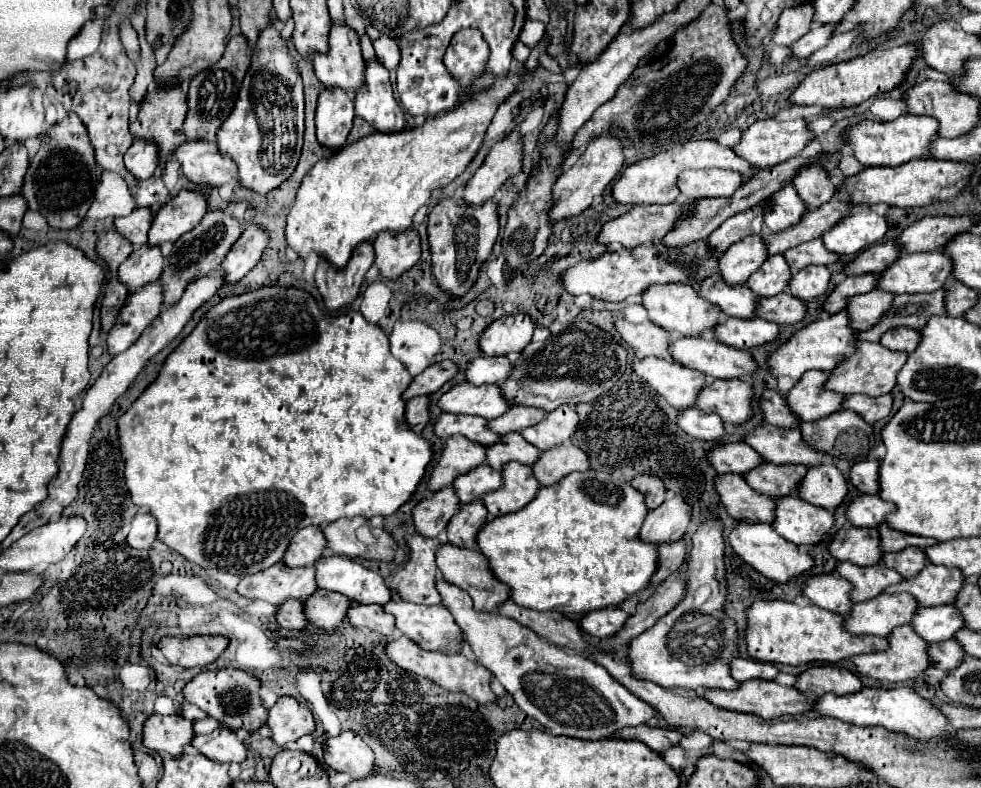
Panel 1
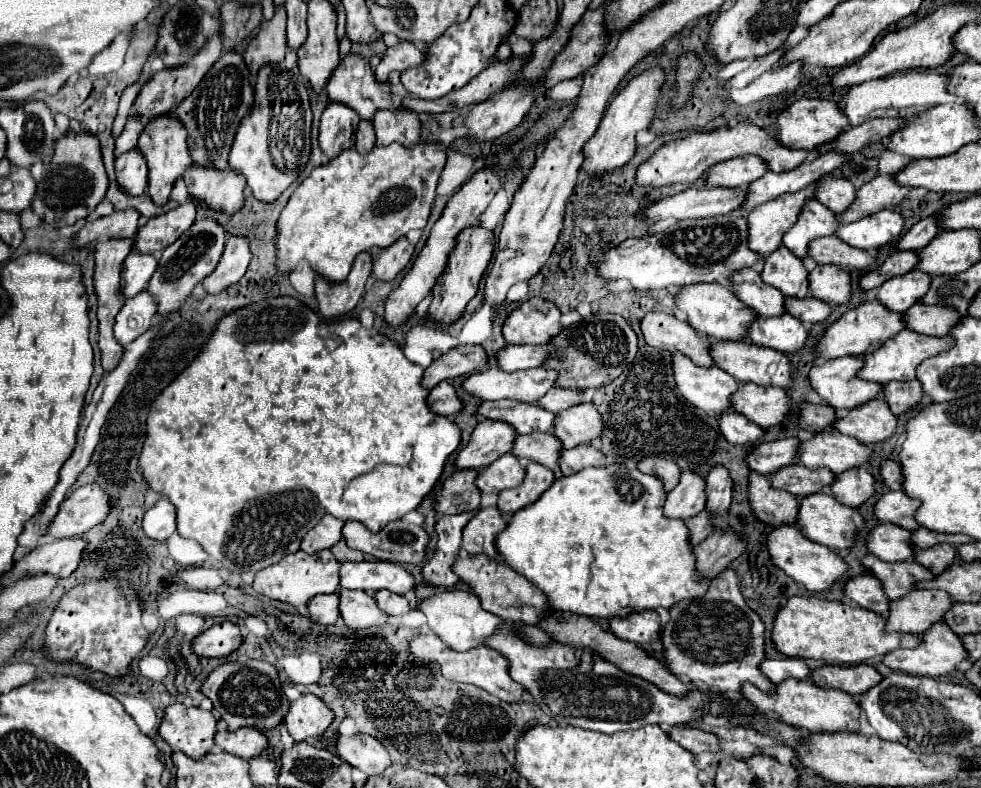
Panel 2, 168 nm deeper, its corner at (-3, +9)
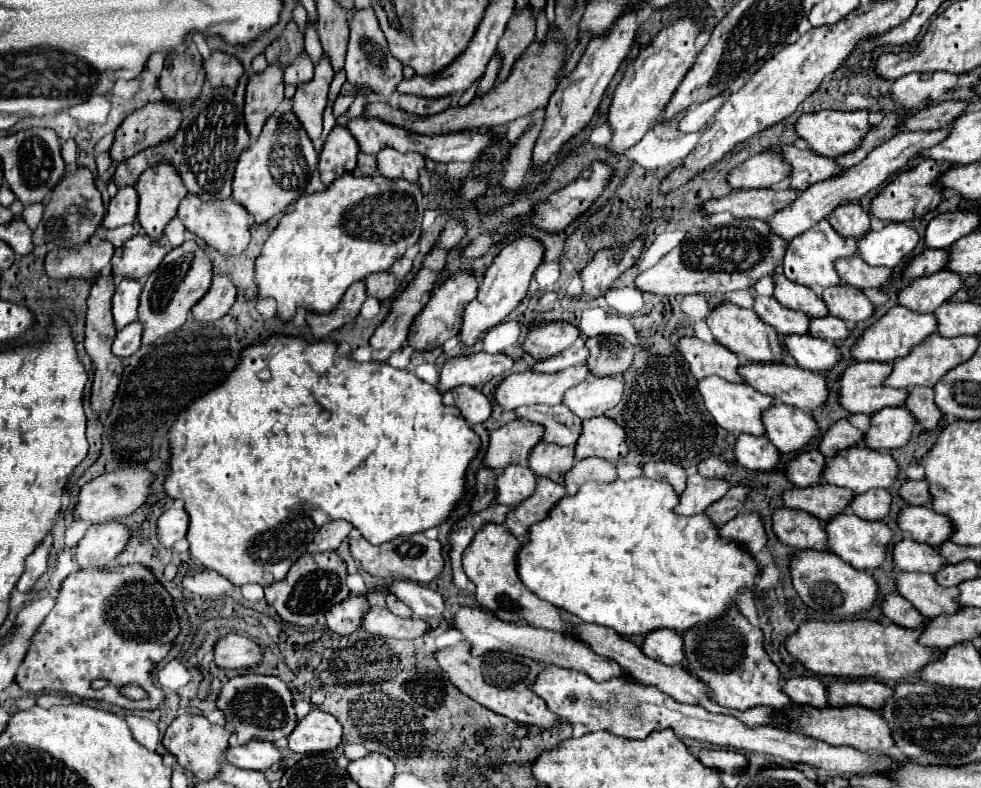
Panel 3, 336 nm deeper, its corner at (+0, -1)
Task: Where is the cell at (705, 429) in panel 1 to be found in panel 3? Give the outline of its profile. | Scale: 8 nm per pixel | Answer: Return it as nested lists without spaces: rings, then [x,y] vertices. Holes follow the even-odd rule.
[[[737,434],[733,444],[735,458],[741,466],[749,470],[773,470],[779,462],[779,450],[769,442],[769,438],[753,434]]]

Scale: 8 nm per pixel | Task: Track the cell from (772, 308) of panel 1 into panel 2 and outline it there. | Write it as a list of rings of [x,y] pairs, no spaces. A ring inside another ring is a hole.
[[[786,298],[786,312],[792,314],[794,318],[802,320],[806,326],[814,326],[820,322],[826,322],[832,314],[832,306],[818,300],[818,298],[804,298],[804,300],[796,300],[796,298]]]

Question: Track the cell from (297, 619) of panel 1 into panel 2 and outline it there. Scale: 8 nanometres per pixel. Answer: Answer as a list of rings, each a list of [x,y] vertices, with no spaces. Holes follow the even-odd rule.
[[[324,594],[316,596],[310,600],[308,610],[310,610],[310,620],[318,624],[336,624],[340,620],[340,594]]]

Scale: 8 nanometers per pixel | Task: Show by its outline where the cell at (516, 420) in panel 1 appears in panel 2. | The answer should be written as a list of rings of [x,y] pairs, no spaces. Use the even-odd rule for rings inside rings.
[[[554,386],[546,396],[540,398],[540,406],[548,408],[550,412],[562,412],[566,408],[572,408],[576,404],[584,402],[584,392],[582,390],[568,390],[568,388],[560,388]]]

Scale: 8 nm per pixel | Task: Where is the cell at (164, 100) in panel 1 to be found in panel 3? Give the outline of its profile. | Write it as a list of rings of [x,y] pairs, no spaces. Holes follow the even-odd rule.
[[[161,162],[145,170],[135,188],[139,194],[139,224],[147,236],[159,238],[187,194],[185,184],[169,162]]]

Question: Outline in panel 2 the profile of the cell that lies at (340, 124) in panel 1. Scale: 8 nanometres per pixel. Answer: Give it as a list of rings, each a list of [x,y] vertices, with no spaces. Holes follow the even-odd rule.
[[[330,102],[320,120],[320,148],[328,160],[336,158],[342,150],[354,148],[356,124],[360,118],[344,104]]]

